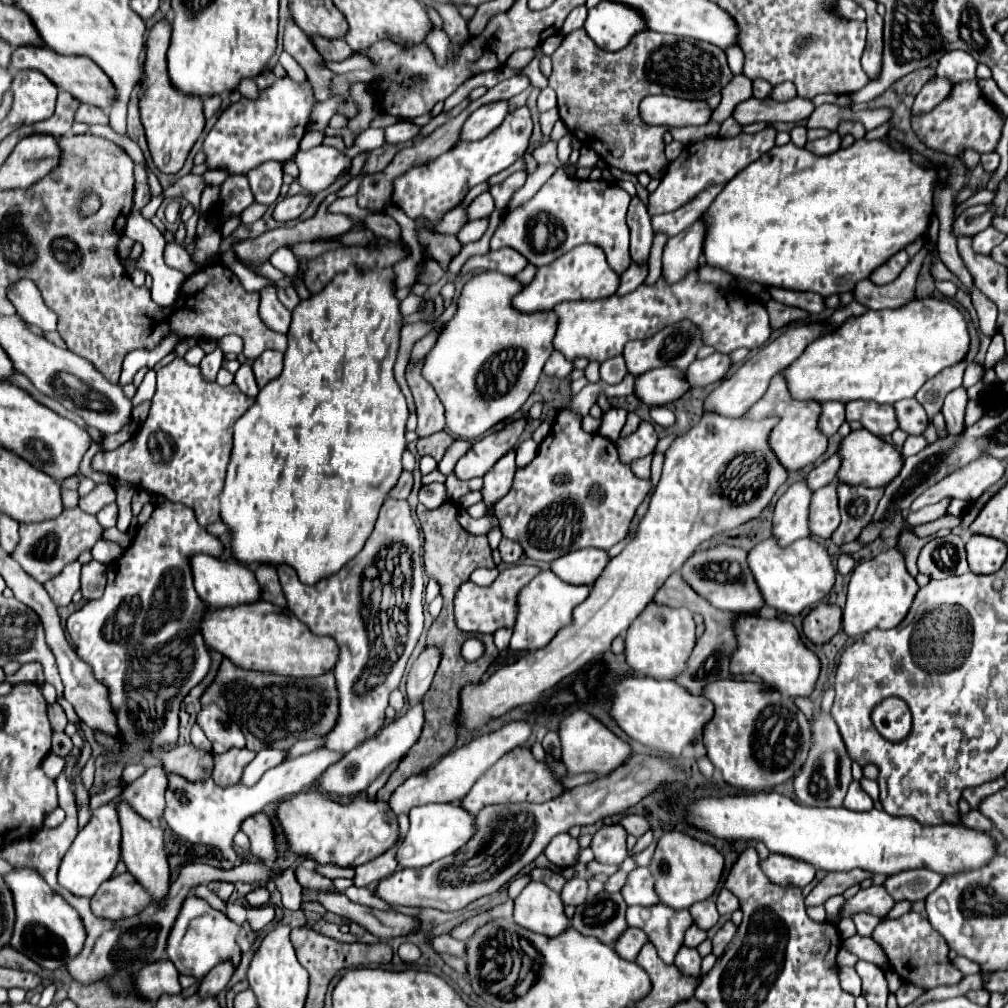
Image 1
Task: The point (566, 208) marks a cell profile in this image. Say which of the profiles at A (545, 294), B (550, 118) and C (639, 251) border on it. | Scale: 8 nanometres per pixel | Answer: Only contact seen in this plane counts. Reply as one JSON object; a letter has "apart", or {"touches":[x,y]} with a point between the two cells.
{"A":{"touches":[580,245]},"B":"apart","C":{"touches":[629,230]}}

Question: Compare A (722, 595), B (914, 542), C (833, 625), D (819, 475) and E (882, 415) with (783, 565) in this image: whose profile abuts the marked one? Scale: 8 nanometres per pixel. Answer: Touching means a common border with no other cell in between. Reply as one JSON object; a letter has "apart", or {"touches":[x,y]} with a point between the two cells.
{"A":{"touches":[754,578]},"B":"apart","C":{"touches":[817,603]},"D":"apart","E":"apart"}

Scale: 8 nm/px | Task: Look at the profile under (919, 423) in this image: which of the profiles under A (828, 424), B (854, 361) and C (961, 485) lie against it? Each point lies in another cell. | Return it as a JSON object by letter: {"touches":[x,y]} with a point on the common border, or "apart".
{"A":"apart","B":{"touches":[903,399]},"C":"apart"}

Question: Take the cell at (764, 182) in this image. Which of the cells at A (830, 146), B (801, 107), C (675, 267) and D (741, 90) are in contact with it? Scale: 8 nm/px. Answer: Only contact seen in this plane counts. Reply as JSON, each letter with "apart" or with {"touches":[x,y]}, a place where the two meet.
{"A":{"touches":[819,154]},"B":"apart","C":{"touches":[707,233]},"D":"apart"}

